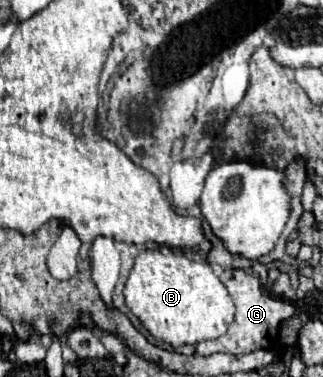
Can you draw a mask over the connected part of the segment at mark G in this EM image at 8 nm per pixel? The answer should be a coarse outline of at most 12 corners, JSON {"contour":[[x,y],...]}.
{"contour":[[220,272],[236,318],[196,352],[248,354],[272,348],[296,308],[268,296],[250,272]]}

